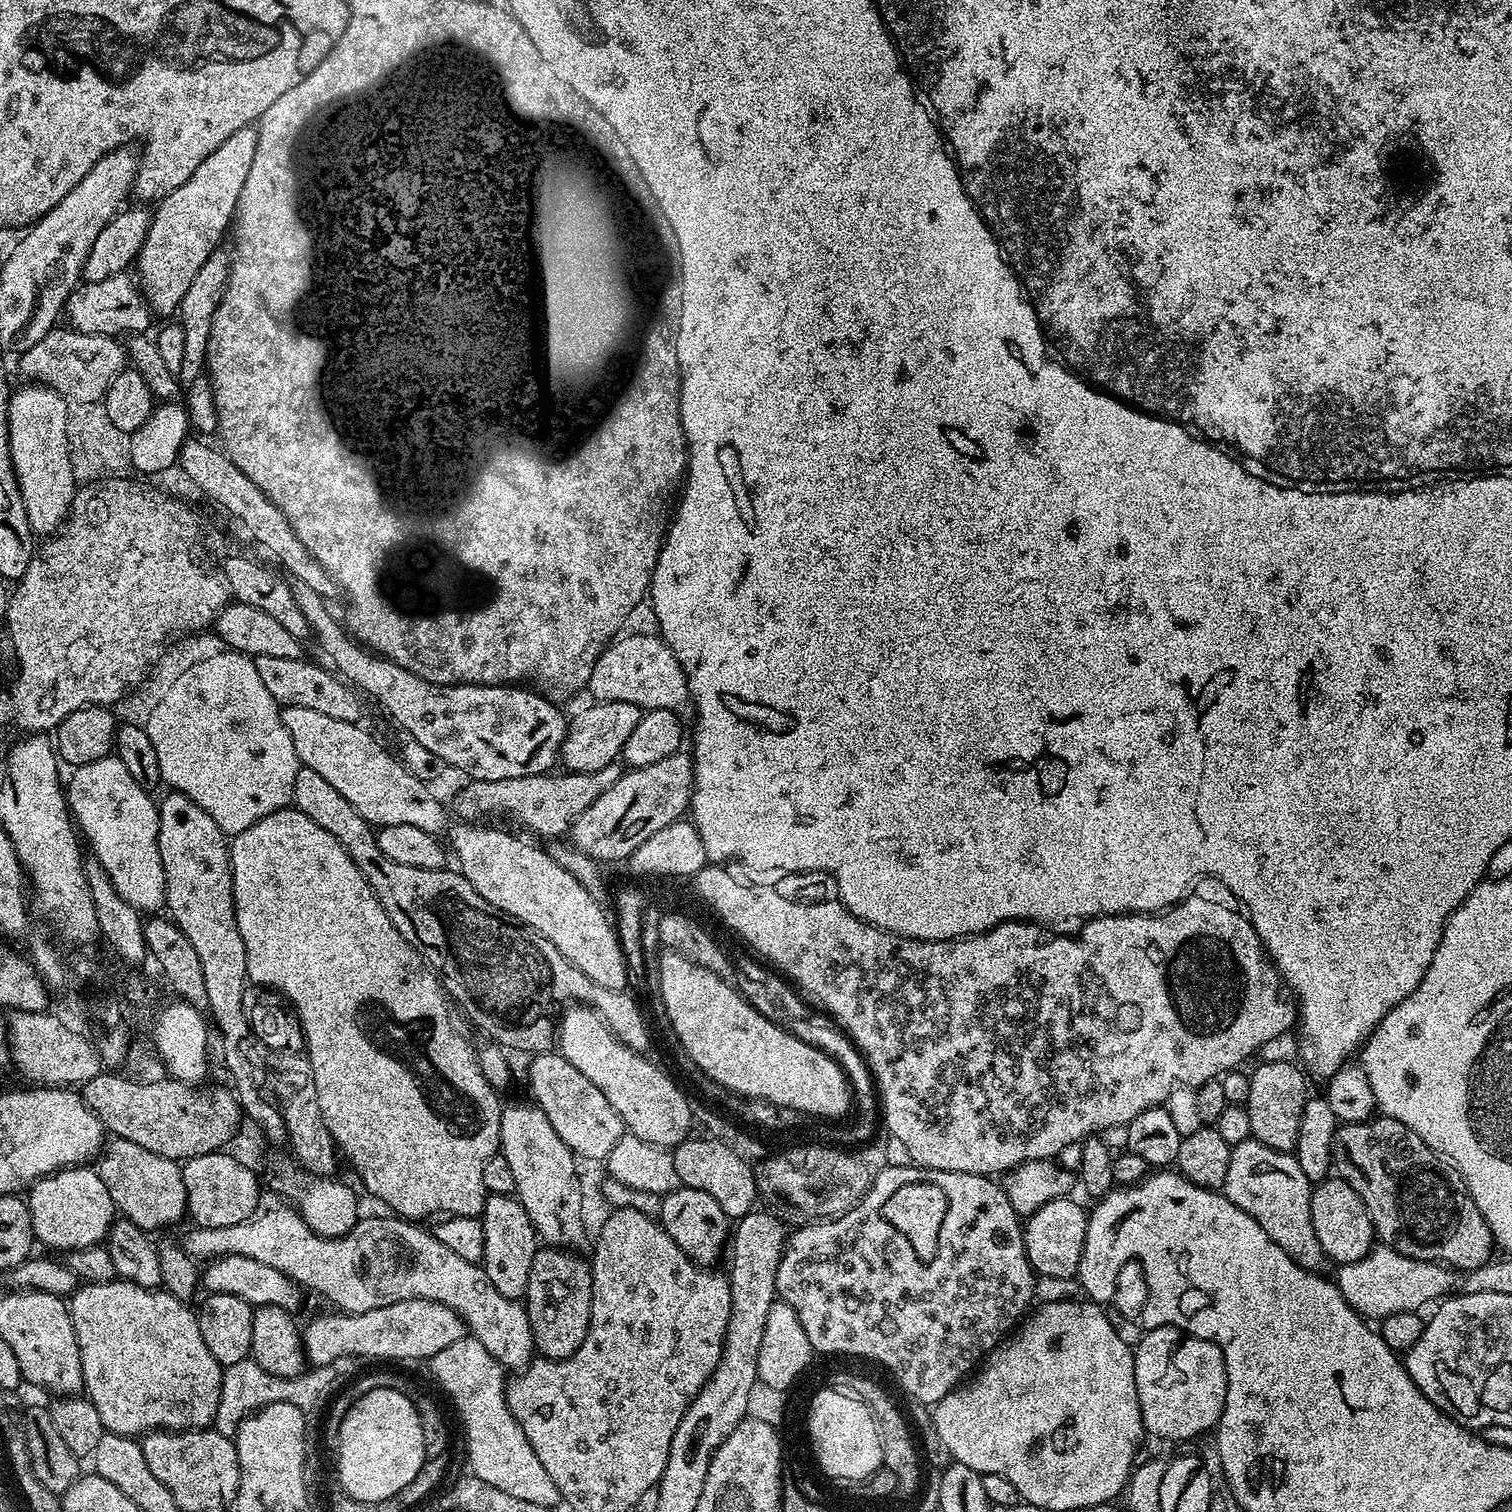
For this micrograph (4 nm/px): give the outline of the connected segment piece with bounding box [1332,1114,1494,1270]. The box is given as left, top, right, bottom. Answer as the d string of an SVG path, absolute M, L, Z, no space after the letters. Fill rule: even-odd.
M1380 1114L1377 1117L1377 1120L1369 1118L1360 1124L1341 1123L1332 1140L1332 1168L1335 1175L1356 1192L1374 1232L1385 1236L1388 1239L1385 1241L1391 1247L1412 1260L1439 1262L1463 1270L1487 1264L1494 1256L1494 1241L1490 1226L1482 1218L1478 1206L1467 1195L1452 1196L1451 1178L1436 1172L1432 1165L1434 1153L1417 1132L1392 1116Z

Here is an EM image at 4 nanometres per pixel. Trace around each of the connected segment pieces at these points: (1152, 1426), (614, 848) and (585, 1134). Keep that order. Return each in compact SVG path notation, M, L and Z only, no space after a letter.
M1171 1325L1151 1328L1143 1334L1133 1356L1135 1388L1145 1431L1179 1443L1215 1429L1225 1410L1228 1389L1221 1348L1215 1341L1190 1336Z
M673 754L667 756L662 762L654 762L645 768L625 771L616 779L614 786L607 788L596 799L594 806L590 806L590 810L586 810L586 814L582 814L578 818L578 822L572 824L571 843L575 844L585 856L590 856L597 862L620 859L623 861L632 855L632 851L638 845L646 842L646 838L650 838L650 834L662 830L662 826L666 826L672 820L681 819L685 815L684 807L688 804L688 796L690 800L690 793L694 788L694 764L689 757L687 760L686 757L680 755Z
M549 1050L533 1055L528 1068L528 1084L535 1103L543 1109L562 1142L581 1161L607 1161L610 1150L626 1135L623 1118L610 1106L606 1094L586 1078L559 1051Z

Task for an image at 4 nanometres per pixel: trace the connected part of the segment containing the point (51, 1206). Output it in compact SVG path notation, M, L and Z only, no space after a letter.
M92 1166L61 1168L31 1185L26 1196L32 1235L48 1248L57 1248L60 1254L89 1248L107 1237L114 1217L114 1202L102 1183L99 1171Z

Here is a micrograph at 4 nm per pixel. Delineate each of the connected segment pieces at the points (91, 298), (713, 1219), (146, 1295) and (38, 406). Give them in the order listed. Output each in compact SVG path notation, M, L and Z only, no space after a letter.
M119 272L110 278L102 278L102 282L84 282L77 286L68 296L66 320L82 334L119 337L120 332L147 333L152 320L154 321L154 313L144 299L139 283L128 272Z
M683 1186L674 1189L672 1192L665 1192L660 1196L660 1210L658 1219L666 1234L674 1238L674 1242L695 1264L701 1266L715 1265L715 1260L720 1255L725 1255L726 1245L730 1240L730 1218L706 1194L706 1190L694 1190Z
M117 1278L101 1284L81 1283L67 1301L67 1306L68 1313L71 1314L74 1322L74 1334L78 1338L78 1350L82 1358L83 1391L86 1393L87 1399L91 1400L94 1410L98 1410L98 1418L102 1418L102 1426L105 1432L140 1438L157 1430L165 1432L204 1430L213 1423L219 1404L222 1365L216 1361L214 1354L210 1354L210 1350L206 1350L206 1342L202 1342L202 1330L198 1330L196 1312L193 1309L188 1309L189 1305L185 1301L174 1298L170 1293L163 1290L143 1288L129 1280Z
M26 387L30 388L16 388L8 403L9 448L30 526L37 537L47 537L67 521L78 487L78 476L68 476L64 452L56 452L60 444L52 440L52 432L60 428L60 412L56 408L67 408L70 404L52 388Z

